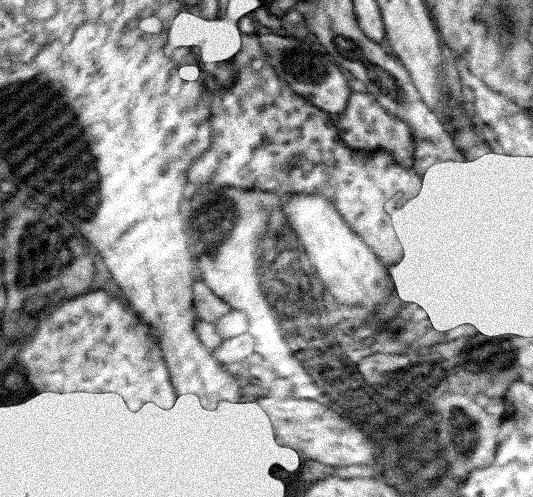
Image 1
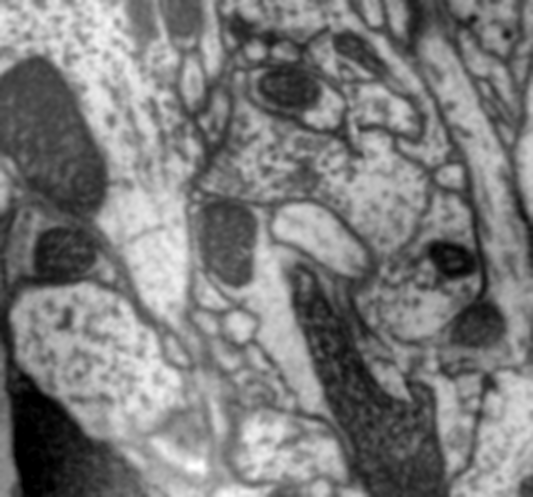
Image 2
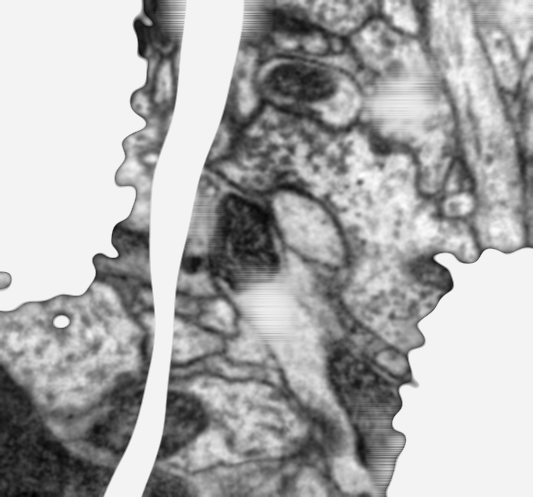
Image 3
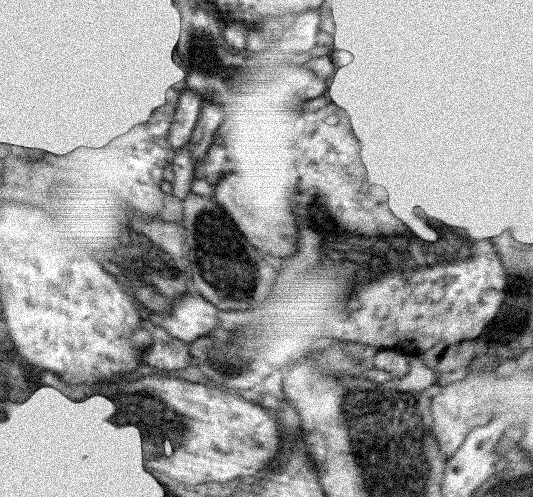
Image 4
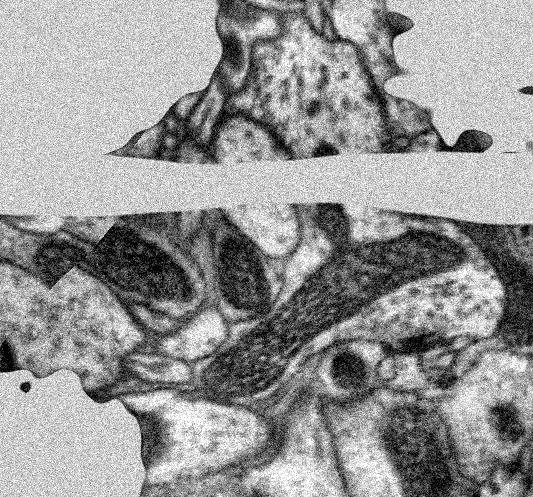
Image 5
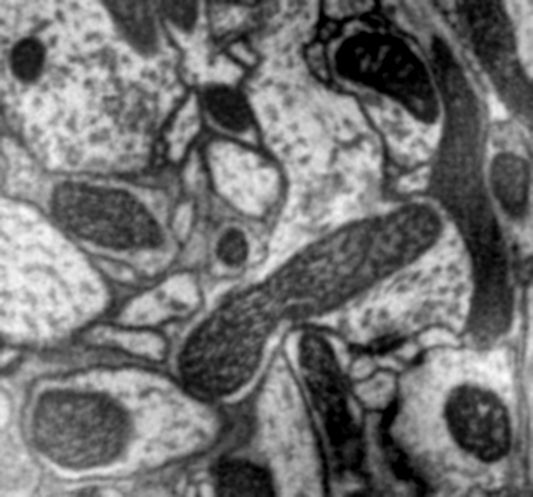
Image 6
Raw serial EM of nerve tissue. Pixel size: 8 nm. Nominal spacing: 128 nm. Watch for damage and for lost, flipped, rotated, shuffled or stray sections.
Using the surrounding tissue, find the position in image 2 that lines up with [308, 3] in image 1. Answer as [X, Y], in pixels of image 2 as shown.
[309, 30]

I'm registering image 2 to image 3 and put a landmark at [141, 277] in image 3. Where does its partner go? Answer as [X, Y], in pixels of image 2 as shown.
[163, 289]

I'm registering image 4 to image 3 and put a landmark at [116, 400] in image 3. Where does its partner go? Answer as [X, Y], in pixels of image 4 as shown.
[135, 399]

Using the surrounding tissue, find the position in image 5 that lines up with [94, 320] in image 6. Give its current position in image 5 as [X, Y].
[108, 350]

